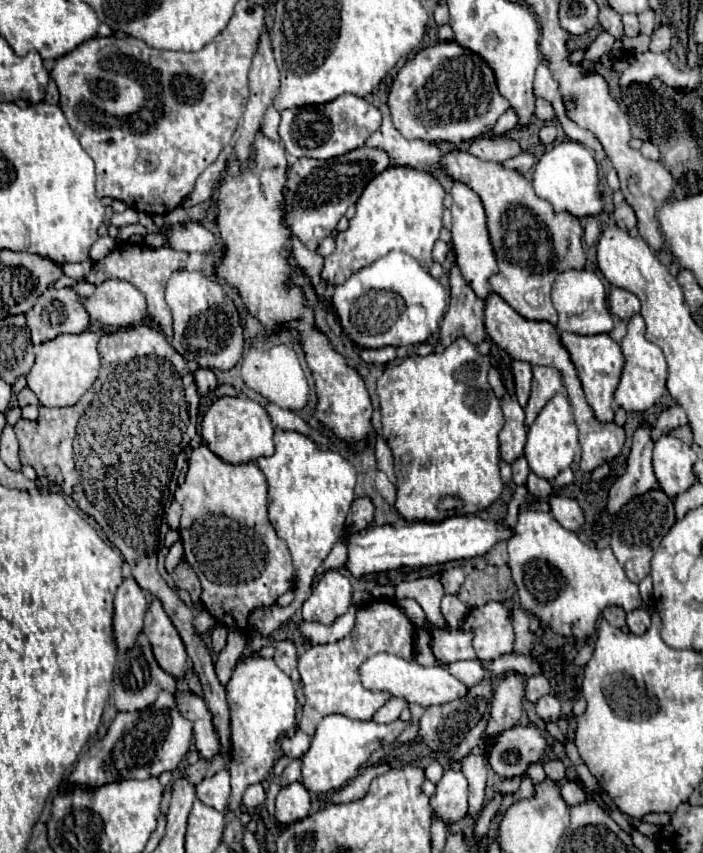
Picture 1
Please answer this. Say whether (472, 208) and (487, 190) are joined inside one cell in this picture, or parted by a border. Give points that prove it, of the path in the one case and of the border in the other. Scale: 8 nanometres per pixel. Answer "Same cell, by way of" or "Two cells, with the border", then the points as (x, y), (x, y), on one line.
Two cells, with the border (452, 181), (467, 184), (480, 196), (482, 201), (486, 213), (488, 234), (497, 262), (497, 272), (490, 276), (488, 280), (489, 286)

